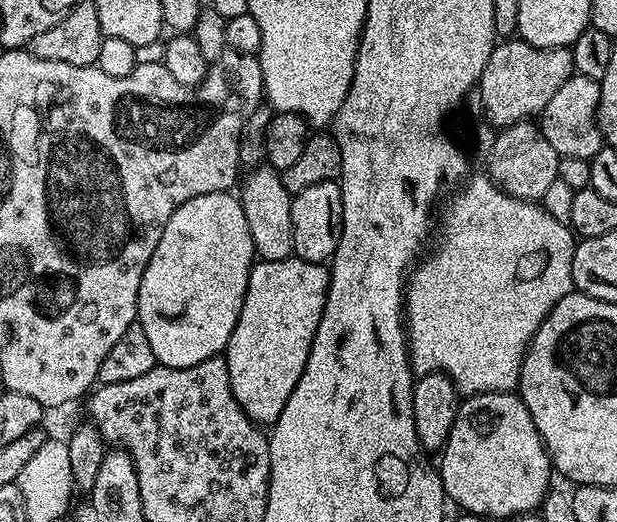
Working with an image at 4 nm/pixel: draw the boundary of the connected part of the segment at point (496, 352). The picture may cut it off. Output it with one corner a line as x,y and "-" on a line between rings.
488,175
472,177
470,176
464,182
464,184
466,183
465,189
459,190
446,203
445,210
442,213
440,210
439,225
441,221
442,237
441,246
438,247
437,253
431,254
425,262
422,260
408,274
407,284
405,286
403,324
407,330
409,363
414,374
417,375
423,373
446,373
455,383
458,394
461,395
511,393
520,386
521,368
523,367
525,353
529,349
530,339
535,335
535,331
539,331
543,319
547,319
547,315
553,310
555,303
559,303
559,299
563,299
567,294
574,292
571,263
573,262
573,251
575,248
575,234
572,228
566,223
571,219
571,203
575,191
571,187
567,187
567,183
556,181
555,183
551,183
551,187
547,187
547,191
542,195
540,203
538,203
535,201
524,201
518,197
510,197

